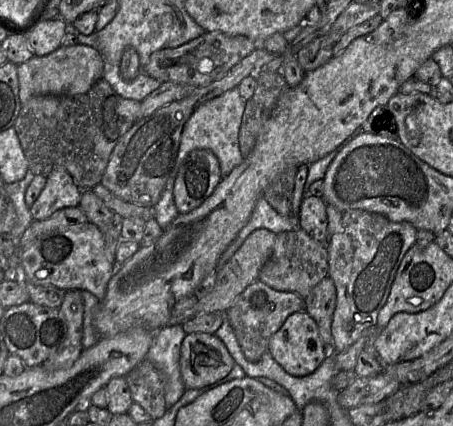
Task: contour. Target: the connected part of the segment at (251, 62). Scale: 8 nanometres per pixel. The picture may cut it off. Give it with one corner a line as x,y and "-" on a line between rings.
257,48
219,80
204,87
197,87
184,99
173,101
157,109
150,116
140,118
113,149
101,184
125,202
154,207
160,200
175,166
181,134
193,112
206,101
236,88
246,76
257,75
275,56
265,49

